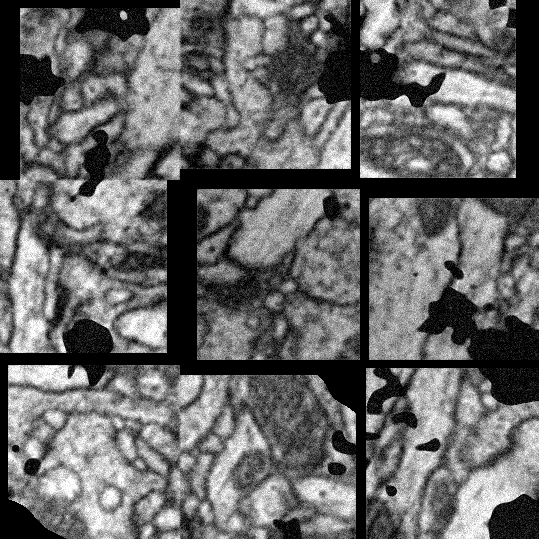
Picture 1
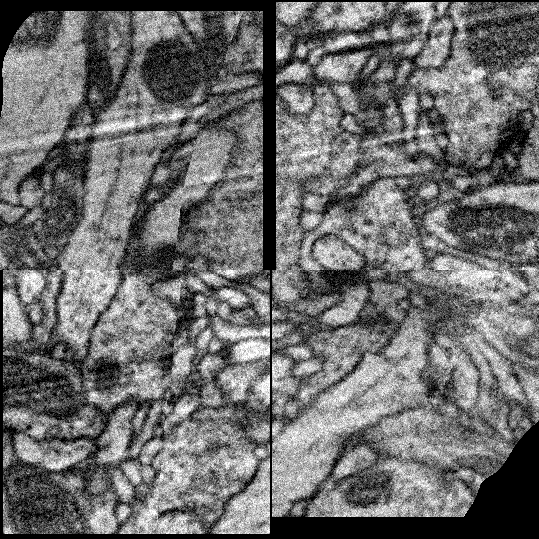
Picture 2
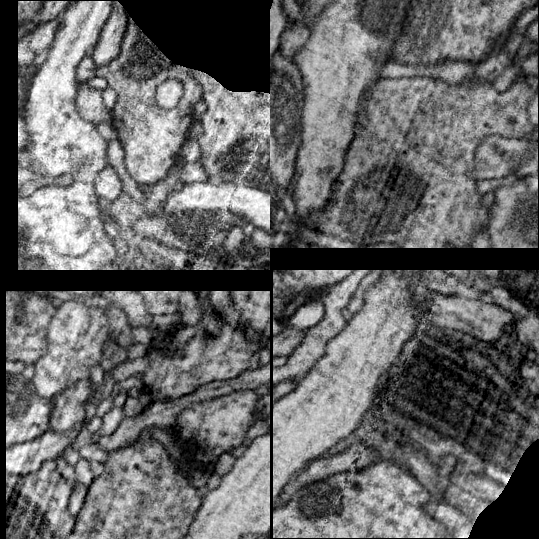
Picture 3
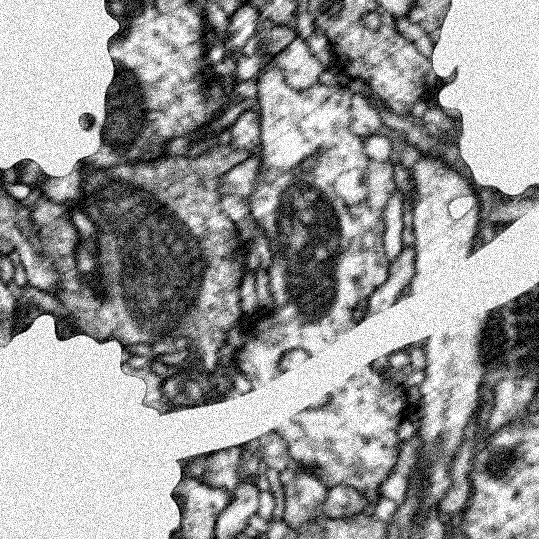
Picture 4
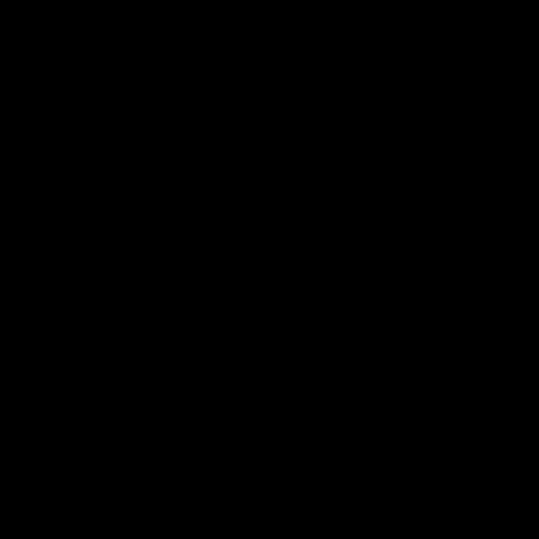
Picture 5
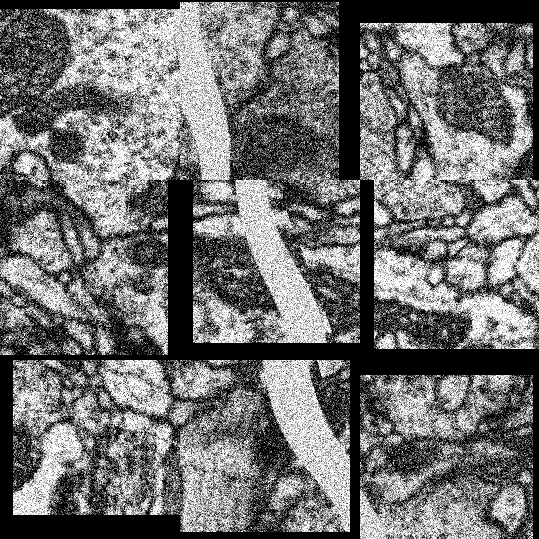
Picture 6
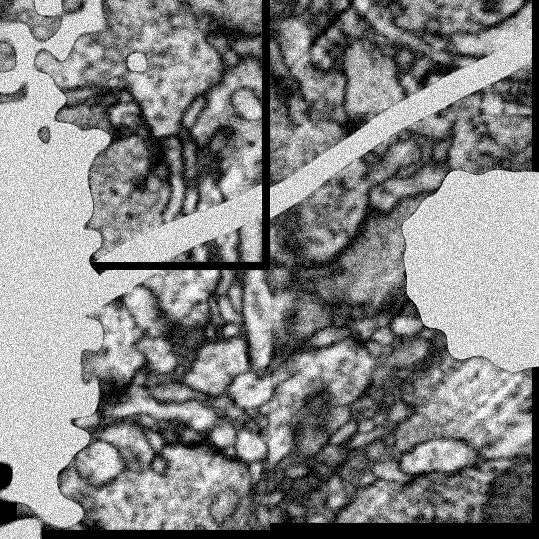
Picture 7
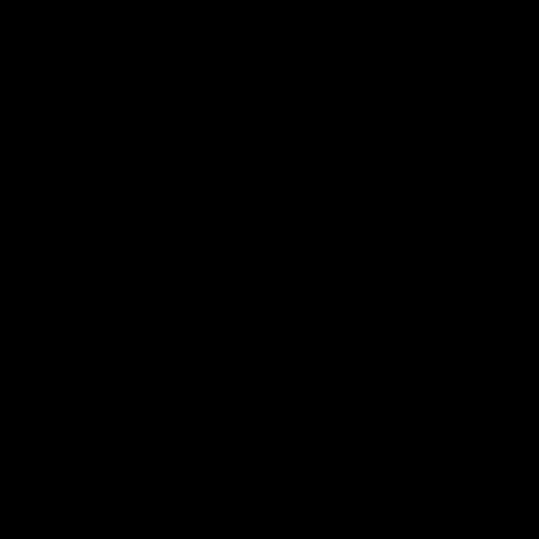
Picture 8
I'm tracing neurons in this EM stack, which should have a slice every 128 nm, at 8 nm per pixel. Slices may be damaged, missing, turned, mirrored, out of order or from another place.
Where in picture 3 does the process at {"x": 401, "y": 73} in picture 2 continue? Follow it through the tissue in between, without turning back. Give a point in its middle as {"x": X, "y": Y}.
{"x": 86, "y": 71}

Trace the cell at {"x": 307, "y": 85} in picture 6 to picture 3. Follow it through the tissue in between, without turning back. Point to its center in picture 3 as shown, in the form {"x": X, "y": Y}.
{"x": 407, "y": 181}

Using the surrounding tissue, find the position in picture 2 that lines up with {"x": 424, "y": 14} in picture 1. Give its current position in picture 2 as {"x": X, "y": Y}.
{"x": 452, "y": 341}

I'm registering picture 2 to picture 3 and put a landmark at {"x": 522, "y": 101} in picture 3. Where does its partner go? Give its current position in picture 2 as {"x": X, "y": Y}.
{"x": 328, "y": 121}

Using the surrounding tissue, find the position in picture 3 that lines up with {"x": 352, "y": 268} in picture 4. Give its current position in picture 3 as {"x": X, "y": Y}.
{"x": 283, "y": 296}

